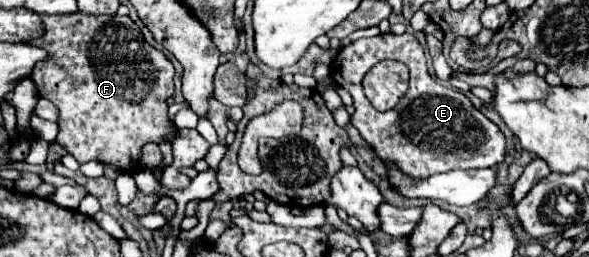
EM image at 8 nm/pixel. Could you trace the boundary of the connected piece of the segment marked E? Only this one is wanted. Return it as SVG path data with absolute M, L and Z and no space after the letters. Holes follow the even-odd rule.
M389 32L389 34L379 34L375 38L361 38L361 40L351 42L349 46L343 46L339 50L339 54L335 56L335 60L331 62L331 78L353 96L355 112L351 114L351 124L359 130L361 138L369 146L373 146L375 154L381 160L385 160L387 164L397 164L409 176L415 176L415 178L423 180L427 176L447 172L447 170L457 170L457 168L495 168L505 156L505 136L501 134L501 130L489 118L485 118L469 102L469 98L465 94L457 92L457 90L451 90L445 84L439 84L437 80L433 80L429 76L425 52L423 52L419 40L413 34L395 36L395 34ZM381 60L405 62L405 66L409 68L409 76L411 76L411 84L409 84L405 96L389 112L375 110L371 106L371 102L367 100L367 96L363 94L363 86L361 86L363 76Z

